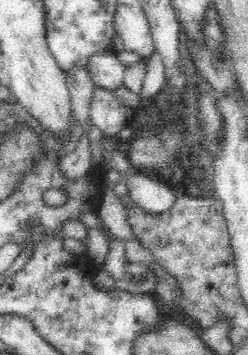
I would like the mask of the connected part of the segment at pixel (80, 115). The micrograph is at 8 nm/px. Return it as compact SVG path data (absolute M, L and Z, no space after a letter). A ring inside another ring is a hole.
M73 66L65 72L66 84L71 98L71 108L76 120L85 127L90 121L89 100L95 87L87 67Z

